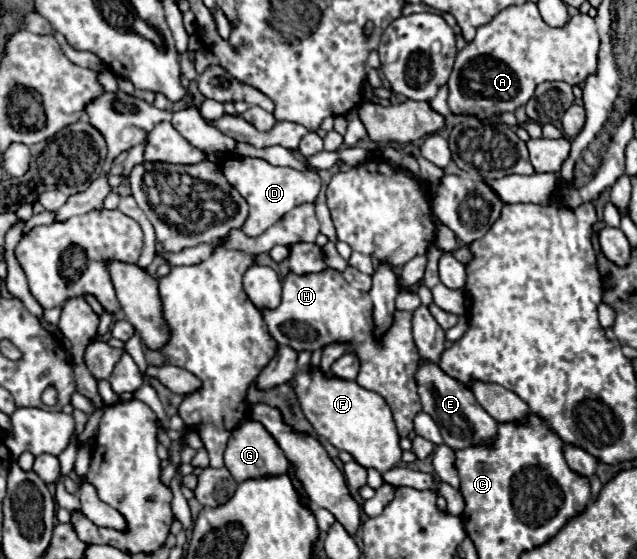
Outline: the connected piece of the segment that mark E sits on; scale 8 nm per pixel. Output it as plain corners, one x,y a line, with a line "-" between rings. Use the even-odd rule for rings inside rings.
420,360
418,370
414,372
414,378
418,384
422,410
434,418
444,442
450,448
458,450
458,448
466,448
480,442
490,442
496,436
496,420
478,404
472,390
460,384
456,378
448,376
436,362

